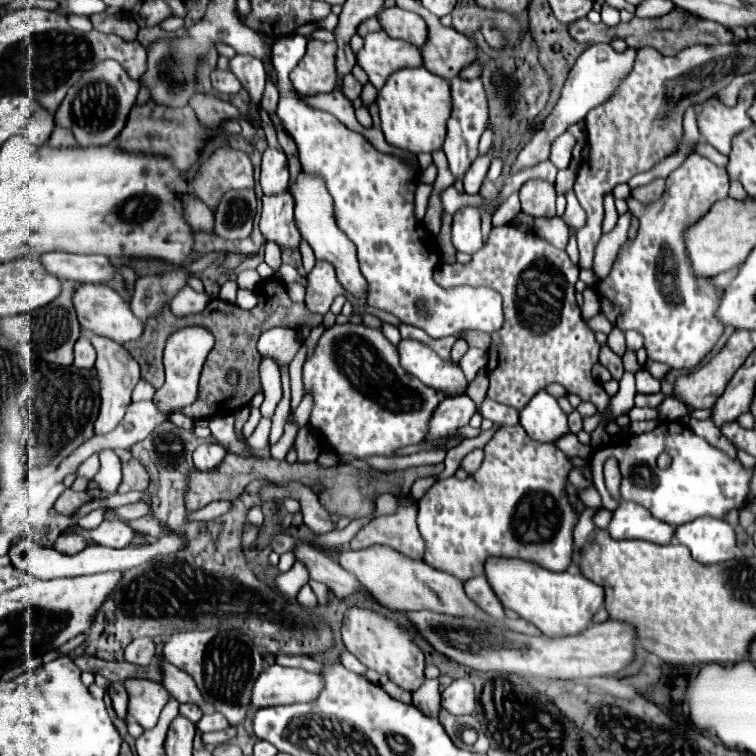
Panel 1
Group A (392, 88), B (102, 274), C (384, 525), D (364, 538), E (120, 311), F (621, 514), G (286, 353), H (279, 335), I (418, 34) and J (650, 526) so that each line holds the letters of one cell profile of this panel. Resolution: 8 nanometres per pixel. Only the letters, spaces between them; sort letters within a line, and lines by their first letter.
A
B
C D
E
F J
G H
I

